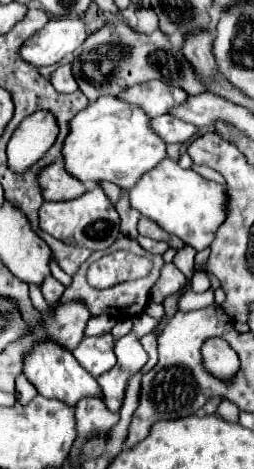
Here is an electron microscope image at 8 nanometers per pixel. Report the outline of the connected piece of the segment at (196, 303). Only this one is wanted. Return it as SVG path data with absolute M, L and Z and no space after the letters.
M209 289L204 293L195 293L188 290L178 302L178 311L188 312L191 310L201 309L214 304L214 290Z

